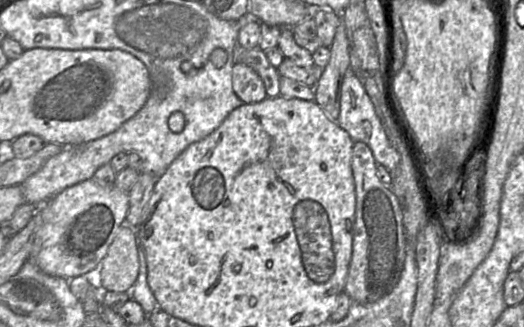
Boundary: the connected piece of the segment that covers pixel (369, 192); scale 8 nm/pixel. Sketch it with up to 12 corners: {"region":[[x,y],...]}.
{"region":[[364,142],[351,169],[356,207],[344,291],[372,303],[403,270],[402,210]]}

